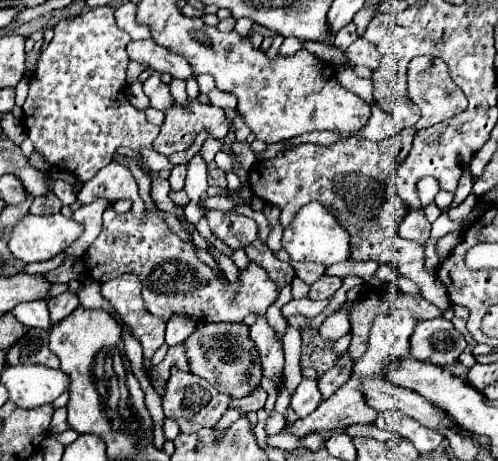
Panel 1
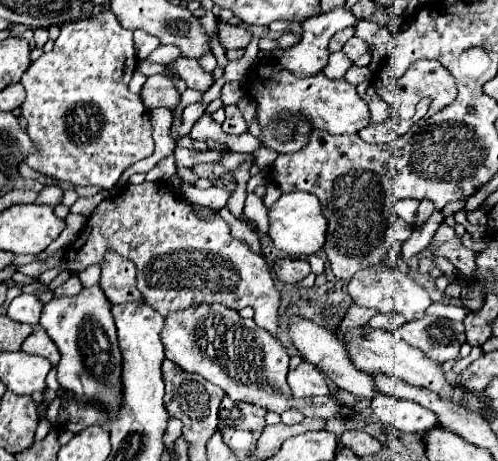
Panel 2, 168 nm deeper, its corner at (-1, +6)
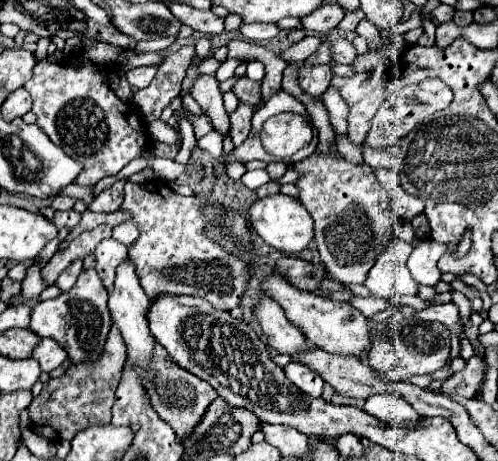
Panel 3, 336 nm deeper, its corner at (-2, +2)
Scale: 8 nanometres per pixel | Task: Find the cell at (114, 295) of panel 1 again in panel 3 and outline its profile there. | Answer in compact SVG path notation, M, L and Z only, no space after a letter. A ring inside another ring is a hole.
M107 238L95 248L95 258L97 258L97 274L103 280L107 292L111 292L115 284L117 266L123 264L123 260L127 260L127 248L117 240Z

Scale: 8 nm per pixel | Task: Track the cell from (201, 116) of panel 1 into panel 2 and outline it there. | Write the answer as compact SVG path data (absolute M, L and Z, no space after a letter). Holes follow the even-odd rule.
M226 106L226 120L222 124L226 134L244 134L248 130L248 124L242 116L242 112L238 110L238 106Z

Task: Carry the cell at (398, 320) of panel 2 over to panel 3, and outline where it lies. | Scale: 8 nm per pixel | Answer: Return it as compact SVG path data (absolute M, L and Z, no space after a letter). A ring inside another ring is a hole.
M453 302L439 304L439 306L433 306L433 308L418 311L416 317L420 320L439 320L439 322L443 322L451 332L455 332L457 336L463 332L463 322L461 322L459 312L457 312L457 306L455 306Z

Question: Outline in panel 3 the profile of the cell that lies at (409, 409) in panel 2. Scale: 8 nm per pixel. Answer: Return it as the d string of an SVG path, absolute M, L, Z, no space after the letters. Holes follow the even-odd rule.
M397 392L395 394L375 394L367 398L365 412L371 416L377 416L383 422L403 424L403 426L415 426L421 420L421 416L413 410L413 406L407 404Z

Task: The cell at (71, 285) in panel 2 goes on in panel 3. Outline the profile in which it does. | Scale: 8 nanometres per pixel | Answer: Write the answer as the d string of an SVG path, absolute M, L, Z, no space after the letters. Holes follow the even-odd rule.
M75 260L75 262L67 268L67 272L63 272L63 274L59 276L57 288L59 288L61 292L69 292L69 290L75 286L75 280L79 278L79 272L83 272L83 262L81 262L81 260Z

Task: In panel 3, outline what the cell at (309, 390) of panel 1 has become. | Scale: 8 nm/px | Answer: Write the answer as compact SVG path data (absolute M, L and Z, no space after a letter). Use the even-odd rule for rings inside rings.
M291 362L291 364L287 364L283 370L285 370L287 378L289 378L299 390L303 390L305 394L315 396L315 398L321 396L321 392L323 392L323 378L321 378L317 372L313 372L311 368L307 368L305 364L299 364L299 362Z

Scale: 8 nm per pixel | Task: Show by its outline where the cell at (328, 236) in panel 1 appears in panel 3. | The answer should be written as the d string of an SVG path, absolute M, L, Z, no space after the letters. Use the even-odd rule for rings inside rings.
M275 194L275 196L267 196L263 200L257 200L251 208L249 208L249 216L251 216L251 226L253 230L273 248L277 248L283 254L289 256L297 256L299 252L307 250L311 240L315 238L313 232L313 220L311 214L307 210L303 210L303 204L299 204L299 198L293 196L285 196L285 194Z

